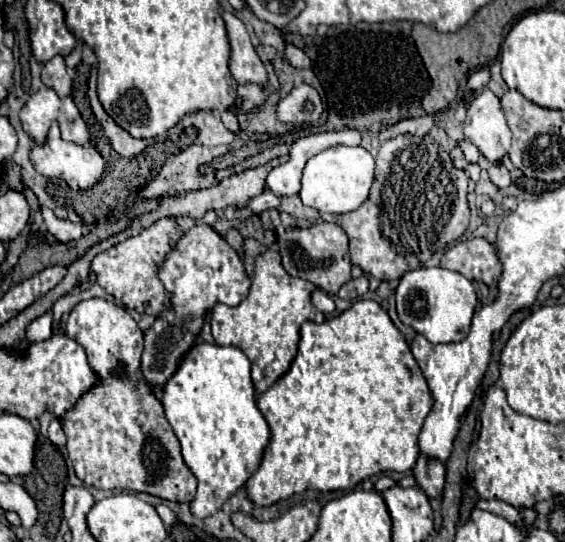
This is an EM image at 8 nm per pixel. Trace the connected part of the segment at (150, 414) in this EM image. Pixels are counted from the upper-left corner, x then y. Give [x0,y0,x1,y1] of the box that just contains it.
[60,298,198,502]

